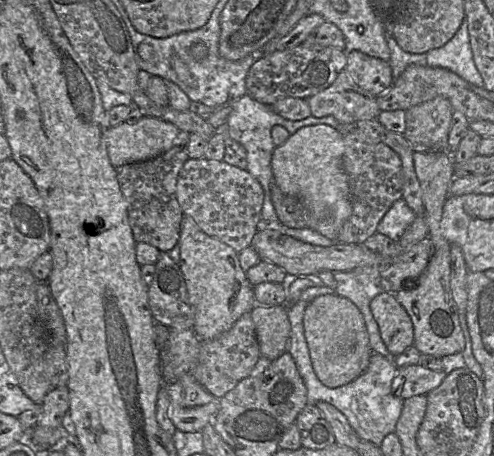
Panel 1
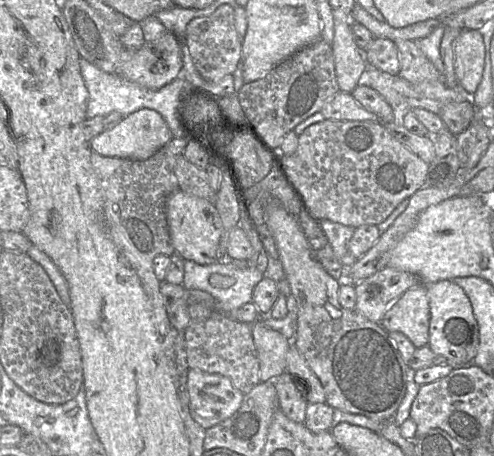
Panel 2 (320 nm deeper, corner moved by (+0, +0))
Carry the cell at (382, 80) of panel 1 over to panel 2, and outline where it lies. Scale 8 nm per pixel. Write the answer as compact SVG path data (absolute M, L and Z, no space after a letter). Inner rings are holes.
M374 38L362 52L367 64L391 75L399 74L399 51L392 40Z

